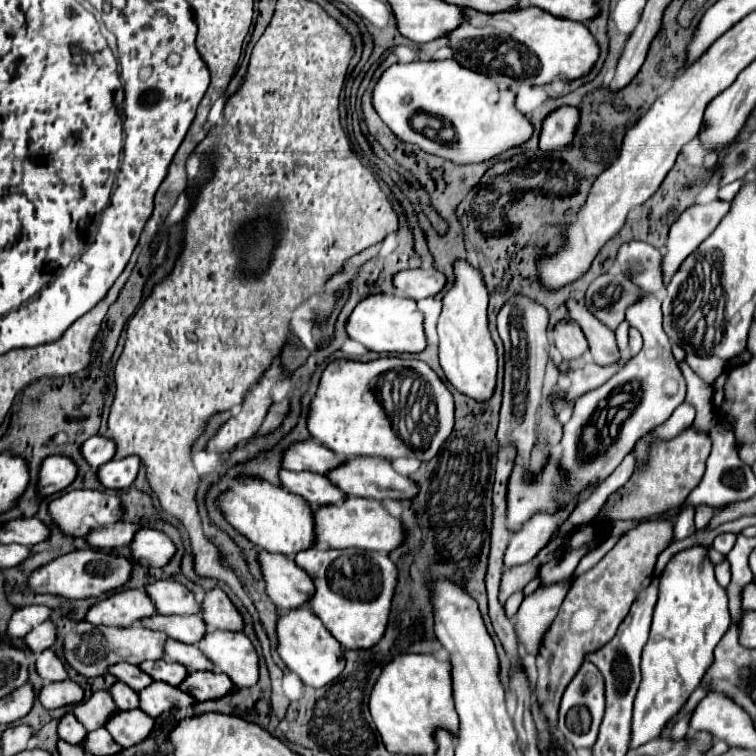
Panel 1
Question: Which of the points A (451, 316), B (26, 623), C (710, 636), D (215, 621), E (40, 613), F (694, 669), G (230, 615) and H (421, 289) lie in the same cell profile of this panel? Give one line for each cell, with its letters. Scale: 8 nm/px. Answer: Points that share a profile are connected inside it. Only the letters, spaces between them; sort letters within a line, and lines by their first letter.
A
B E
C F
D G
H

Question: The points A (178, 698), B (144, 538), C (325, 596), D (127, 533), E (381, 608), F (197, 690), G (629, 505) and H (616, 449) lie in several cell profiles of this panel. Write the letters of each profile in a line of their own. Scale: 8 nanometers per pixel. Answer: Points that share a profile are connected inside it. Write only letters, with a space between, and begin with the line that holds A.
A
B
C E
D
F
G
H

